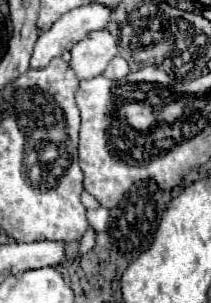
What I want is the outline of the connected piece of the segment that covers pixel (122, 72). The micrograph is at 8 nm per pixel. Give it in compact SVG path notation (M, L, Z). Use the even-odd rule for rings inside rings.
M115 56L115 58L109 62L109 66L107 66L107 70L103 72L103 76L105 76L105 78L111 78L111 80L119 80L119 78L125 78L129 72L131 72L131 70L129 70L129 64L127 64L121 56Z

